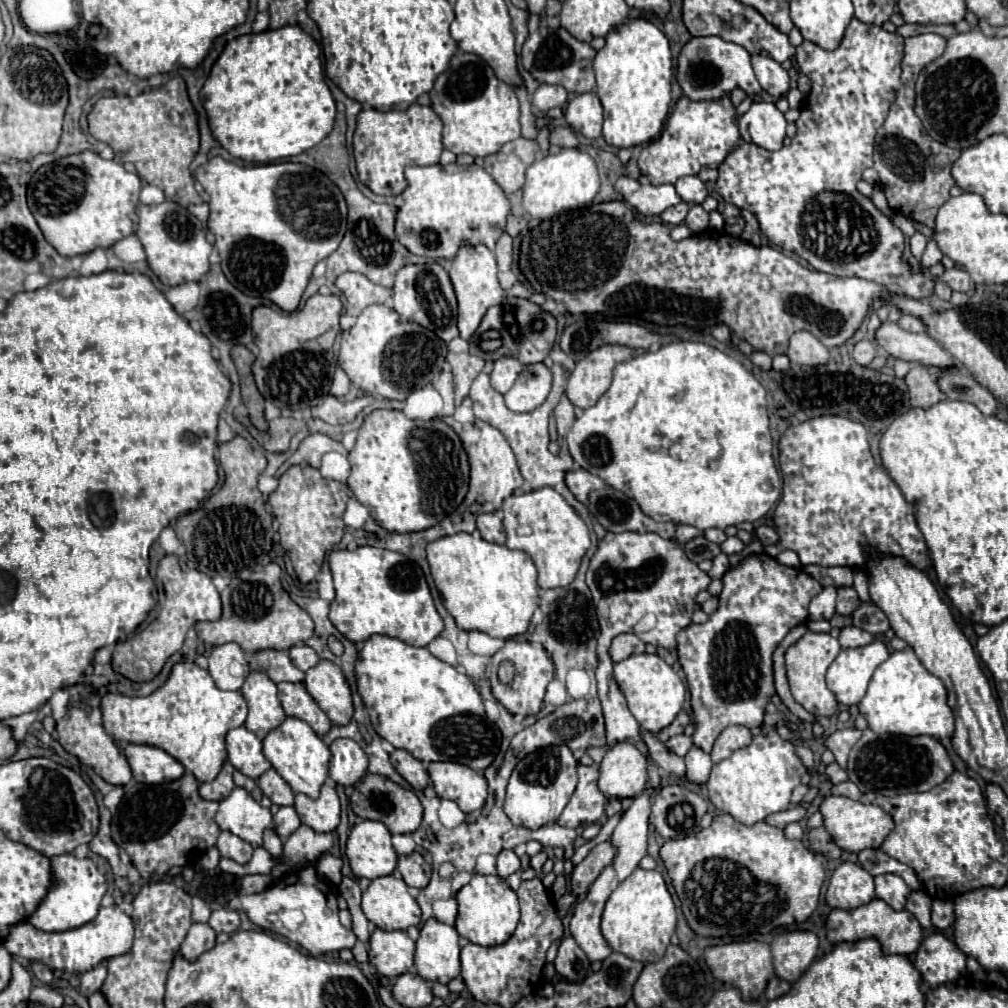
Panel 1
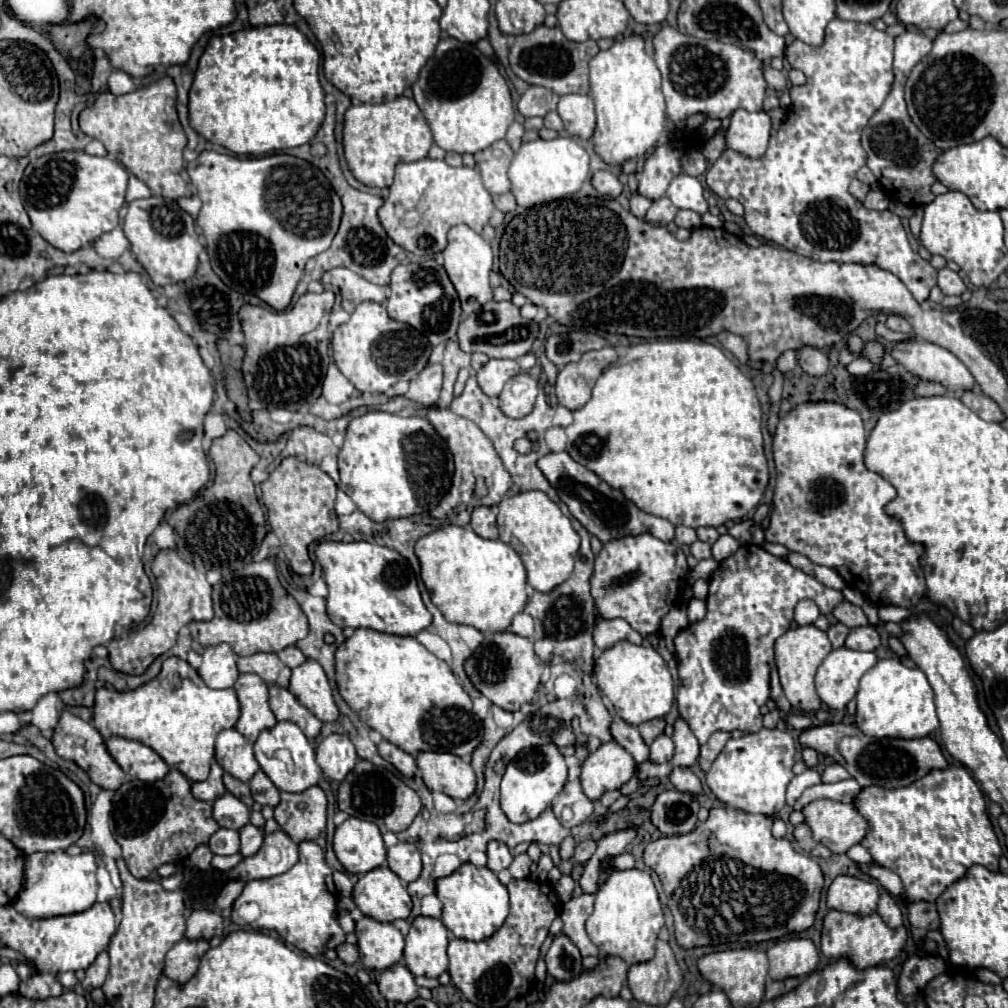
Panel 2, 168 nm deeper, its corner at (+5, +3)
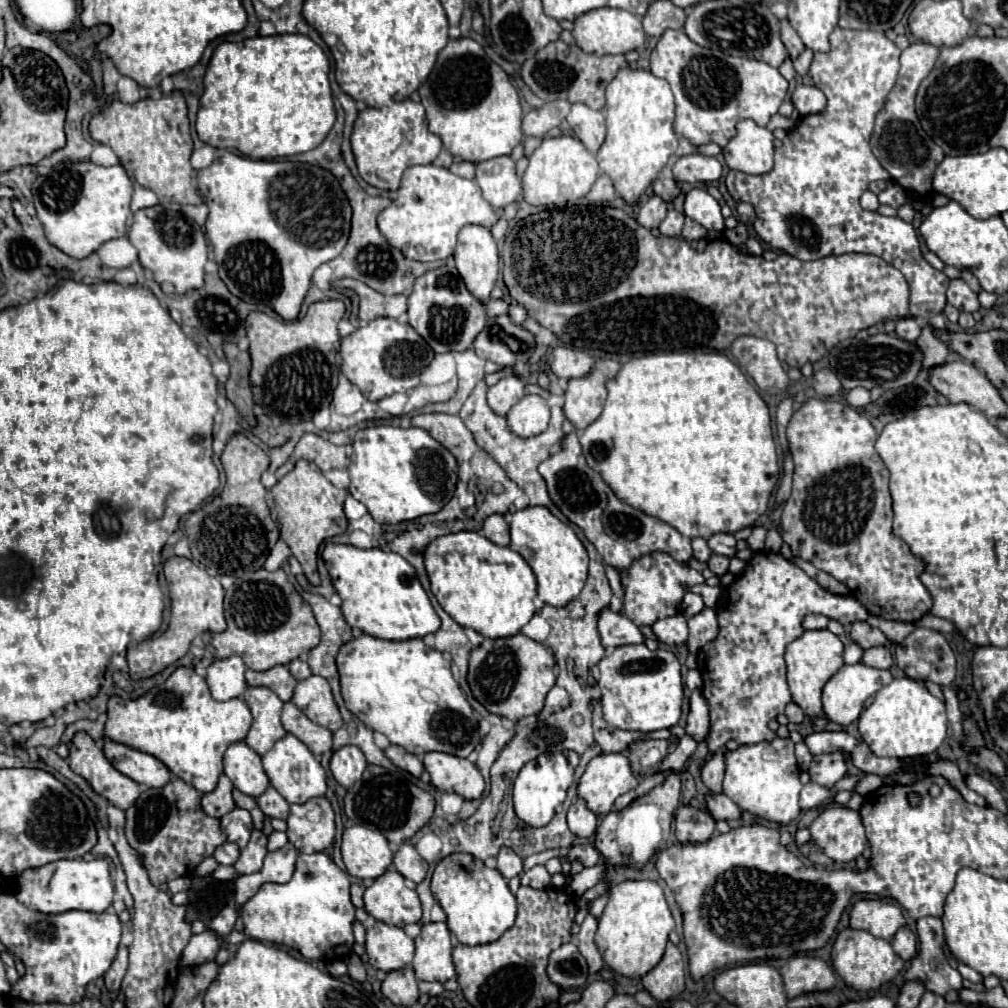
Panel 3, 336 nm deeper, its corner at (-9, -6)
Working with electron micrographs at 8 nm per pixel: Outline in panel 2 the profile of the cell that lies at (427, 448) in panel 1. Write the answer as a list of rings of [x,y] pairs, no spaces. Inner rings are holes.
[[[369,411],[361,417],[355,417],[347,427],[345,443],[339,451],[339,489],[355,501],[359,511],[363,511],[377,523],[403,519],[435,509],[453,485],[453,471],[453,455],[447,443],[437,435],[435,427],[427,419],[417,415],[401,417],[385,411]]]

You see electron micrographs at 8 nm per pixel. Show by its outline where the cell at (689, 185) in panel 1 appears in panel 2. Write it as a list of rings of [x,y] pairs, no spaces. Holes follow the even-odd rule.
[[[687,173],[677,175],[667,189],[667,197],[673,201],[677,209],[691,209],[701,213],[705,227],[723,227],[723,221],[713,217],[707,211],[707,201],[703,197],[703,185],[697,177],[691,177]]]

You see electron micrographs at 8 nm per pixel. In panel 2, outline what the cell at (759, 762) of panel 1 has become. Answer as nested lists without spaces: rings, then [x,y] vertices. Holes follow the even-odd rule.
[[[761,729],[747,733],[741,739],[729,739],[711,769],[707,771],[707,785],[711,793],[729,807],[745,813],[773,815],[785,807],[785,789],[793,779],[797,743],[781,729]]]

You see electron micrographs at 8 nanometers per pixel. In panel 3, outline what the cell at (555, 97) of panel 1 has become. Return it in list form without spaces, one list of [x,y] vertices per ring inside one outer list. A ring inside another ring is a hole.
[[[567,100],[545,102],[543,108],[531,110],[529,114],[523,116],[523,122],[521,122],[523,134],[543,138],[553,126],[561,124],[561,120],[569,114],[569,108],[571,108],[571,104]]]

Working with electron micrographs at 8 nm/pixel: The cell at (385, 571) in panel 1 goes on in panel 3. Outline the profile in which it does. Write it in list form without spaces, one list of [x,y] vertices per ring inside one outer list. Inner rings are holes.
[[[327,544],[321,556],[331,582],[343,600],[341,612],[349,626],[383,640],[423,638],[425,634],[439,630],[441,620],[435,614],[415,568],[403,556],[379,548],[361,550],[351,544]]]

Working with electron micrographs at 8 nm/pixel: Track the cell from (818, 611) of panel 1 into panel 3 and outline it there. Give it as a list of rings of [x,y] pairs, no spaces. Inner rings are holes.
[[[809,614],[809,616],[805,616],[805,620],[803,620],[803,628],[805,628],[805,630],[821,630],[821,628],[827,628],[827,622],[829,622],[827,616]]]

